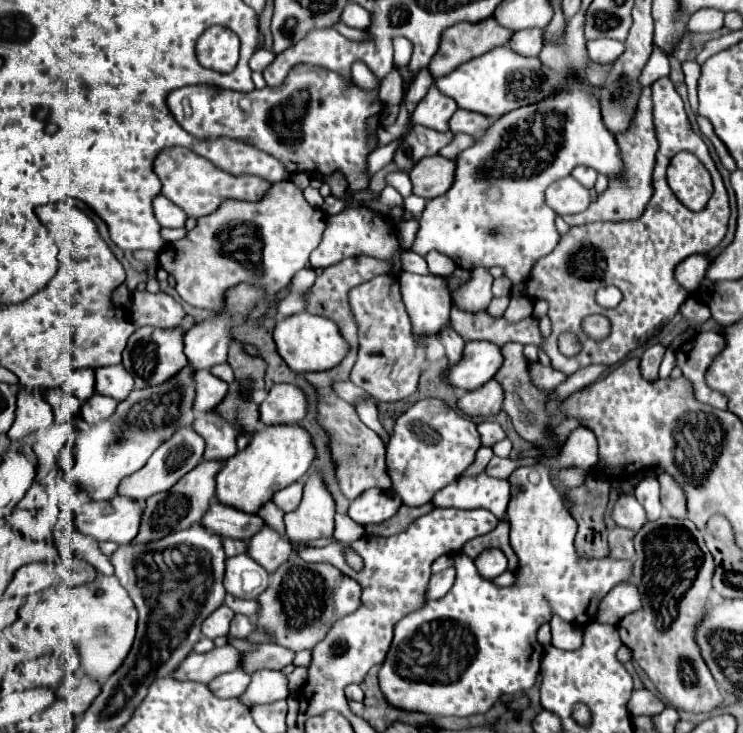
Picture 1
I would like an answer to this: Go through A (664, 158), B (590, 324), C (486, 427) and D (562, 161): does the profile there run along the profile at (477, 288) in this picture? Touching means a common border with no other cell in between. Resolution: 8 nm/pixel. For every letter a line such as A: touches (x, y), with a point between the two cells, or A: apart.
A: touches (465, 309)
B: apart
C: apart
D: touches (479, 266)

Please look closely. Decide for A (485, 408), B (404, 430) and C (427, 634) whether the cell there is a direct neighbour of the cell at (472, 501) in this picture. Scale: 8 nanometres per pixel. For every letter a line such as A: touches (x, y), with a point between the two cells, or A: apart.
A: apart
B: touches (444, 486)
C: touches (508, 500)

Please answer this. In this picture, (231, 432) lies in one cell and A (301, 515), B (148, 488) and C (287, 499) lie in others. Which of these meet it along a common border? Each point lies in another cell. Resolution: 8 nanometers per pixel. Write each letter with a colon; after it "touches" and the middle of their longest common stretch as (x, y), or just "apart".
A: apart
B: touches (202, 437)
C: apart

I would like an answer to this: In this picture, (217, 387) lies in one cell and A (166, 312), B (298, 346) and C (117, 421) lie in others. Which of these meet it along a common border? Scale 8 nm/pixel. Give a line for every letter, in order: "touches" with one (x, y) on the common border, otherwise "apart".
A: apart
B: apart
C: touches (194, 395)

